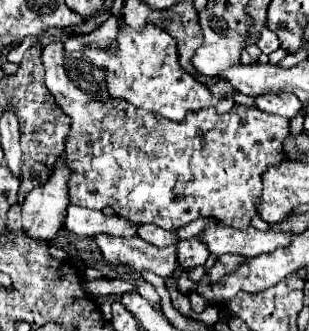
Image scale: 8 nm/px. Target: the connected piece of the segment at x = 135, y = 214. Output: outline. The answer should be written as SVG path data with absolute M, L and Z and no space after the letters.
M61 41L45 45L41 59L47 89L71 117L63 153L71 171L67 183L71 203L87 209L111 207L135 225L153 223L167 231L177 231L199 215L239 231L249 227L263 169L285 157L281 143L289 133L285 117L235 105L223 115L215 109L193 111L177 123L111 97L99 75L103 69L95 69L81 51L67 53Z

